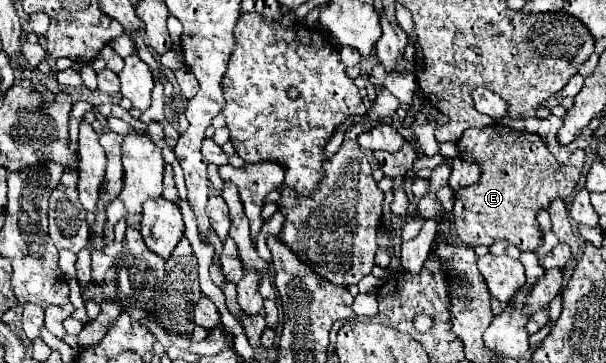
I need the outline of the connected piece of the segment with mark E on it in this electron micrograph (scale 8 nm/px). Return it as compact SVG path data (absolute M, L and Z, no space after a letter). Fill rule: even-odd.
M491 124L485 128L469 128L457 142L459 154L465 160L481 164L483 172L479 182L471 184L469 188L459 188L455 192L455 208L453 208L453 230L465 246L491 246L499 240L507 240L515 244L519 250L535 250L541 244L541 230L535 220L539 208L547 208L555 198L569 198L575 194L575 186L585 168L585 152L575 150L569 158L569 164L559 164L553 154L547 150L545 142L537 134L519 132L503 124Z

